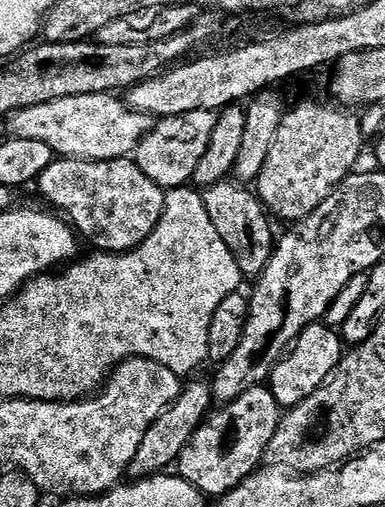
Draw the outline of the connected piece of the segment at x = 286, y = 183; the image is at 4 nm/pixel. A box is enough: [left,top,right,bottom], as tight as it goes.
[254,101,366,223]

